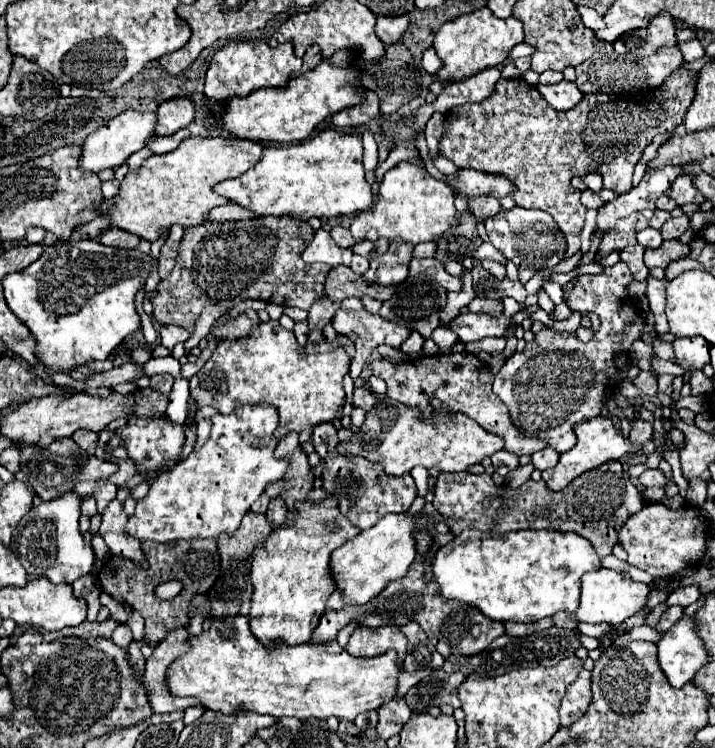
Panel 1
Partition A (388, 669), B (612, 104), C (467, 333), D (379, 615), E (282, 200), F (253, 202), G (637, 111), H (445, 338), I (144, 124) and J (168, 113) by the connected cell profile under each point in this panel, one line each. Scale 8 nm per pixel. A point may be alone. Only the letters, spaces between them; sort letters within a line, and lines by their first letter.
A
B G
C
D
E F
H
I
J

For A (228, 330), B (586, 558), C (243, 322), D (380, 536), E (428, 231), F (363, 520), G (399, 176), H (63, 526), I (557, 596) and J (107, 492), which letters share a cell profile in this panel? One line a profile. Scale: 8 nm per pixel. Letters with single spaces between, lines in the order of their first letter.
A C
B I
D
E G
F
H
J

